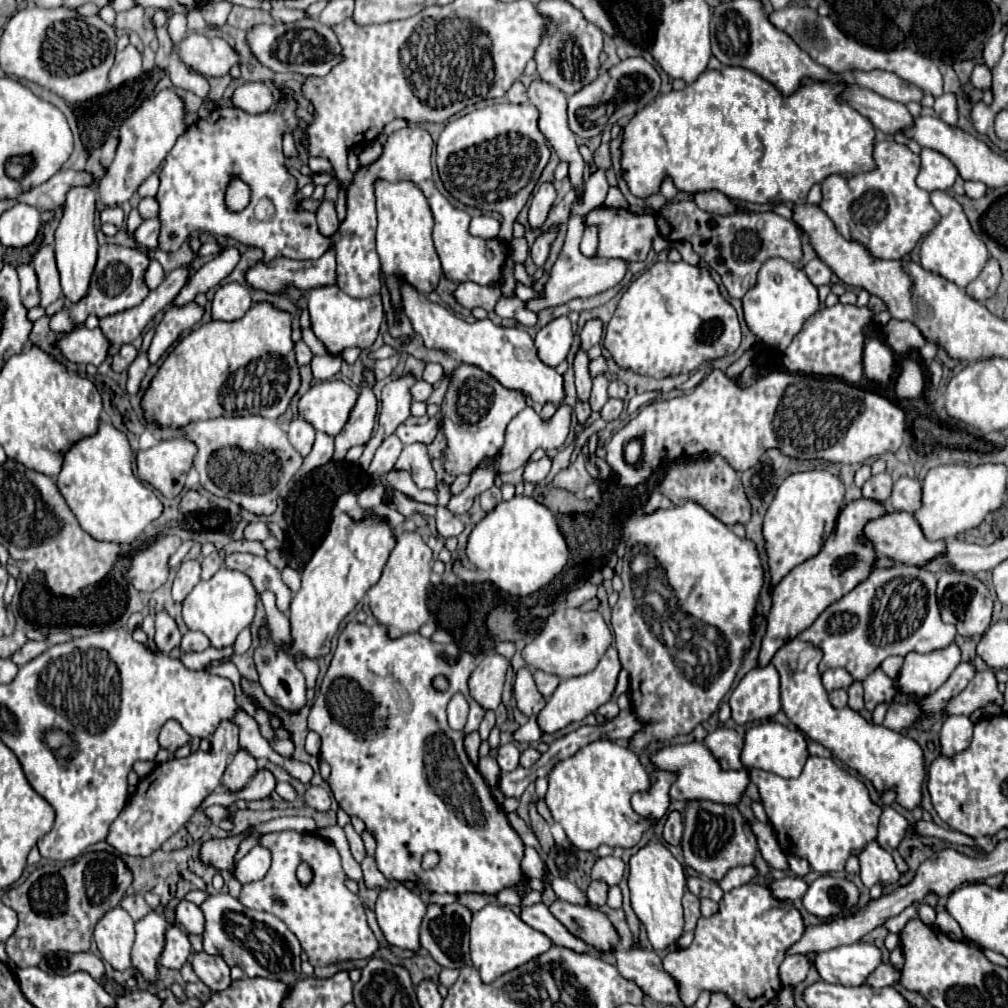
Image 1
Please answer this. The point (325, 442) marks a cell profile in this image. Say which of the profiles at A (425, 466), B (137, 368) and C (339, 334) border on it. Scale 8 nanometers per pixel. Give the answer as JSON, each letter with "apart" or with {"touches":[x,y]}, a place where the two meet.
{"A":"apart","B":"apart","C":"apart"}

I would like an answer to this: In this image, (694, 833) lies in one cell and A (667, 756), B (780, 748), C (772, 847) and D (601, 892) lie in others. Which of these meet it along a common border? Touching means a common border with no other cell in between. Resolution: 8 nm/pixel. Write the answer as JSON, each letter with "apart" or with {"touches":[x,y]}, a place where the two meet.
{"A":{"touches":[711,801]},"B":"apart","C":{"touches":[754,837]},"D":"apart"}

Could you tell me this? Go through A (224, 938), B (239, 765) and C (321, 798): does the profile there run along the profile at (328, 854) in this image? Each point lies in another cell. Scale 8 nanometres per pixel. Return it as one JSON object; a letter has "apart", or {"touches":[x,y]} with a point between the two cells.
{"A":{"touches":[275,917]},"B":"apart","C":"apart"}

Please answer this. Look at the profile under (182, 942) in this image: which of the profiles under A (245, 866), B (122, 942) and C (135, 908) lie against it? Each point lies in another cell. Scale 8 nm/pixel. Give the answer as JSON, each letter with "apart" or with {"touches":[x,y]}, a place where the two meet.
{"A":"apart","B":"apart","C":"apart"}

